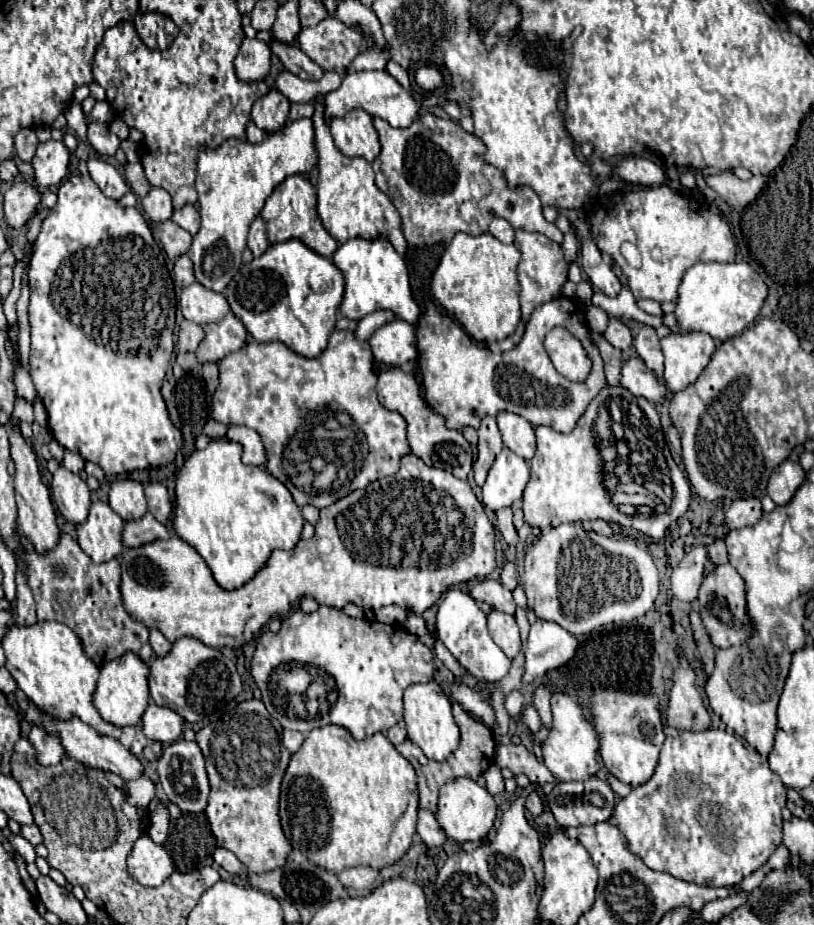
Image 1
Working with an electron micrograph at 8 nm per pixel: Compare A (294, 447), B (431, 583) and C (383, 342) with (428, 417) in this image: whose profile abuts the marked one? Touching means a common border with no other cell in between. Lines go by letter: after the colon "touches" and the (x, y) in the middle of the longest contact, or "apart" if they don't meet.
A: touches (392, 411)
B: touches (437, 467)
C: touches (396, 366)

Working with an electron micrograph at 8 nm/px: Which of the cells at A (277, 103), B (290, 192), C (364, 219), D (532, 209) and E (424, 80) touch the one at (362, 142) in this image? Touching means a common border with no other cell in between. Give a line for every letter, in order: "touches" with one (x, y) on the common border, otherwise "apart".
A: apart
B: apart
C: touches (342, 152)
D: touches (378, 139)
E: apart

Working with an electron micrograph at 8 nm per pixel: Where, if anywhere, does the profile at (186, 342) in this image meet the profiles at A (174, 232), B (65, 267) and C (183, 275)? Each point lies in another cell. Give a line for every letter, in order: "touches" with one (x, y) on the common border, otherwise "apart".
A: apart
B: touches (174, 342)
C: apart

